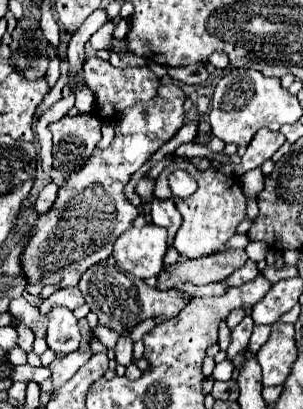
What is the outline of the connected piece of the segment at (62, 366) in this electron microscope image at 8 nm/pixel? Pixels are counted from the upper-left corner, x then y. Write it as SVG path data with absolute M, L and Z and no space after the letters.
M75 352L75 354L69 354L69 356L63 356L61 360L53 360L47 368L51 370L51 380L55 386L61 386L63 382L67 382L75 372L77 368L81 368L89 358L93 356L93 352Z

